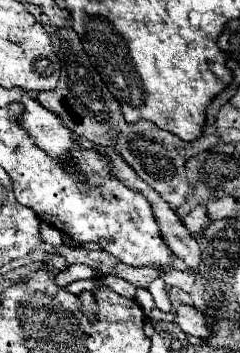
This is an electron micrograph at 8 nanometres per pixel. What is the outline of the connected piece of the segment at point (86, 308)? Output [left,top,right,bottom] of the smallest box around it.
[77,291,97,323]

